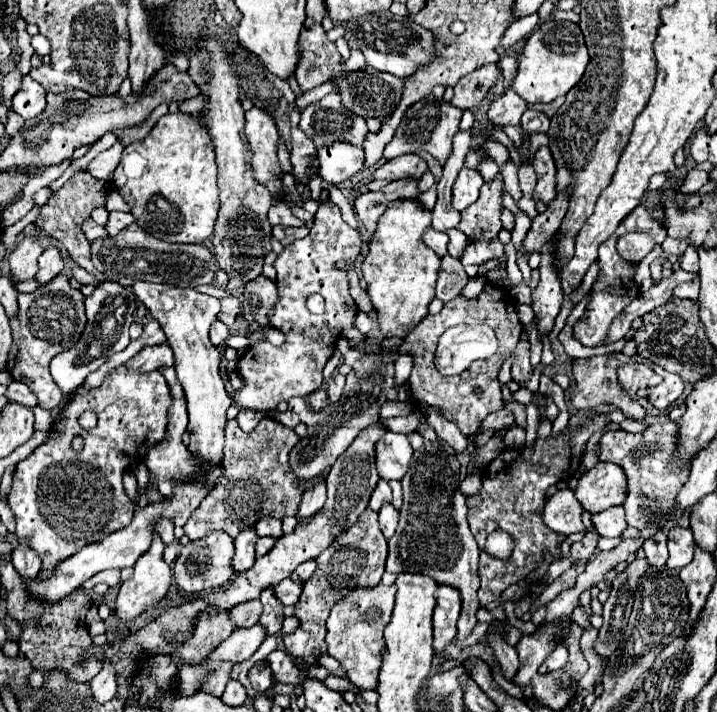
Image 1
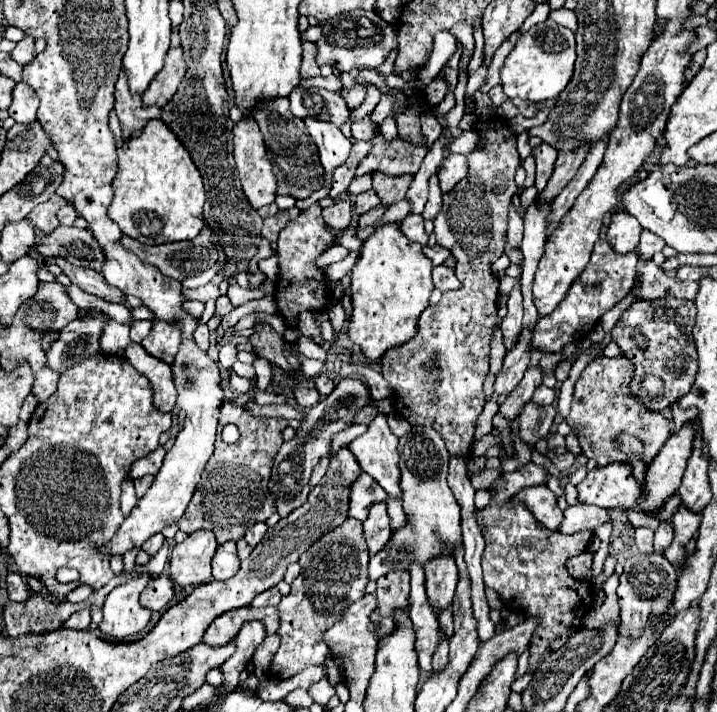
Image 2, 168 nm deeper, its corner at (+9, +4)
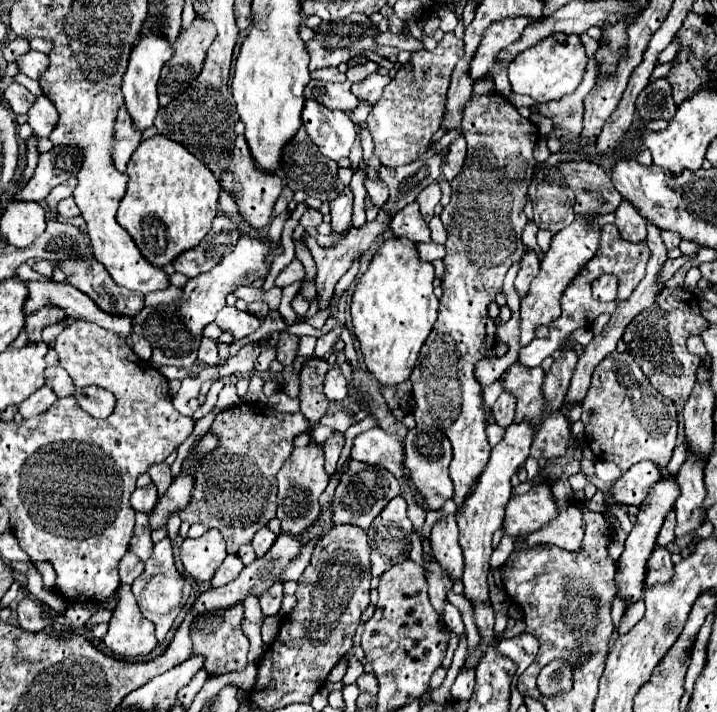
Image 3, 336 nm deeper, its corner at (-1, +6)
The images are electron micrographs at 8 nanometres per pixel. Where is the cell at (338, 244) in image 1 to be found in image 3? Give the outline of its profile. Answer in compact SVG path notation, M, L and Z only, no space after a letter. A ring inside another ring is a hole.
M308 208L308 210L304 212L304 216L300 218L298 224L300 224L304 230L312 230L312 228L318 228L318 226L322 224L322 220L324 220L324 214L322 214L320 210Z

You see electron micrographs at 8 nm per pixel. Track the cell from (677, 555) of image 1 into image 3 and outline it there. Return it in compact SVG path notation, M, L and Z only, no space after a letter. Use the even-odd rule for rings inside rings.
M670 512L670 514L666 516L664 526L662 526L662 530L660 530L660 536L658 536L658 540L656 540L658 546L668 546L668 544L674 542L674 526L676 526L676 514Z

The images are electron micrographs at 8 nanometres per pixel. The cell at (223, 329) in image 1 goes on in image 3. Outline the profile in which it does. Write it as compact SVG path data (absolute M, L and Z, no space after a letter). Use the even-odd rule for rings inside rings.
M202 338L200 350L198 350L198 360L208 364L208 366L216 366L218 364L218 348L216 348L216 340L212 338Z

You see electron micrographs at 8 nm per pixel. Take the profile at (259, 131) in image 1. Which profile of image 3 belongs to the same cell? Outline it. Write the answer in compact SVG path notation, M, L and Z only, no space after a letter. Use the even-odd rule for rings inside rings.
M244 136L236 138L234 160L232 160L228 172L224 172L224 178L222 178L220 184L222 184L224 190L228 190L236 196L236 204L238 204L244 220L256 230L262 230L264 226L270 224L274 202L284 188L282 178L276 172L264 172L256 166L256 160L252 160L252 152L248 152L248 142L244 140Z

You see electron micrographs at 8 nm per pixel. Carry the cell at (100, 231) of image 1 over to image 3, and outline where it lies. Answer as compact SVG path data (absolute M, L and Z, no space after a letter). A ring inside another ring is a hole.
M70 197L59 202L58 214L64 216L64 218L74 218L74 216L80 216L80 210L78 210L78 206L74 204L73 198Z

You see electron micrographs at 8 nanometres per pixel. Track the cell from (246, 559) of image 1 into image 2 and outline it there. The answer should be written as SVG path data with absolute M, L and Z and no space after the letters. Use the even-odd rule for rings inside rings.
M228 542L220 546L214 554L214 560L212 560L214 574L212 576L214 580L228 580L238 572L238 566L240 566L240 558L236 556L236 544Z

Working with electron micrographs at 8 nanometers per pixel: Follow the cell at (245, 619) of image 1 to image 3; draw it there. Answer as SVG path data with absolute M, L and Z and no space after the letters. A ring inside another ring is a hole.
M236 604L232 608L220 610L220 612L210 612L200 616L192 624L192 642L194 642L194 652L192 654L202 654L206 656L204 668L206 672L212 674L226 674L234 670L244 670L248 666L246 654L248 654L248 638L242 632L242 620L244 620L244 606Z

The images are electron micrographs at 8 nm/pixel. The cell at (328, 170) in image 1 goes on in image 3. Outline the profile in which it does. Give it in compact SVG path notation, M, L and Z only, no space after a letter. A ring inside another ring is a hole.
M306 100L302 124L308 132L308 138L324 156L332 158L334 162L348 158L356 140L356 130L344 112L328 110L322 104L316 104L316 100Z

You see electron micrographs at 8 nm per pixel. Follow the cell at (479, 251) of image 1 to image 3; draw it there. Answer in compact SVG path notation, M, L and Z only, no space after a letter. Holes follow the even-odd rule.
M426 242L426 244L418 244L418 254L422 260L426 262L434 262L434 260L442 260L446 256L446 248L444 244L434 244L434 242Z

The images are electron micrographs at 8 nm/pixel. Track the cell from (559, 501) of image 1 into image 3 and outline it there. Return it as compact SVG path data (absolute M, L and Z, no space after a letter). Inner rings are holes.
M538 484L522 496L512 496L506 506L504 528L516 538L520 534L530 534L548 524L558 516L558 504L548 484Z

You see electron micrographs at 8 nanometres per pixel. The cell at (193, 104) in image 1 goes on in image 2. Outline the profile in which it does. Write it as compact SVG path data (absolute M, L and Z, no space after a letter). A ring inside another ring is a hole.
M120 74L116 82L114 110L122 126L122 140L128 140L134 130L142 130L149 120L159 118L162 112L158 106L144 107L141 95L132 96L130 90L126 90L126 74Z

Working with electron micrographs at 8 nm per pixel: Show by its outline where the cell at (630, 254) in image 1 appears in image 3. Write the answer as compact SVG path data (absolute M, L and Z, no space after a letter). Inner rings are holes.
M622 200L622 204L616 208L616 226L620 230L620 236L628 242L646 240L646 220L628 200Z

